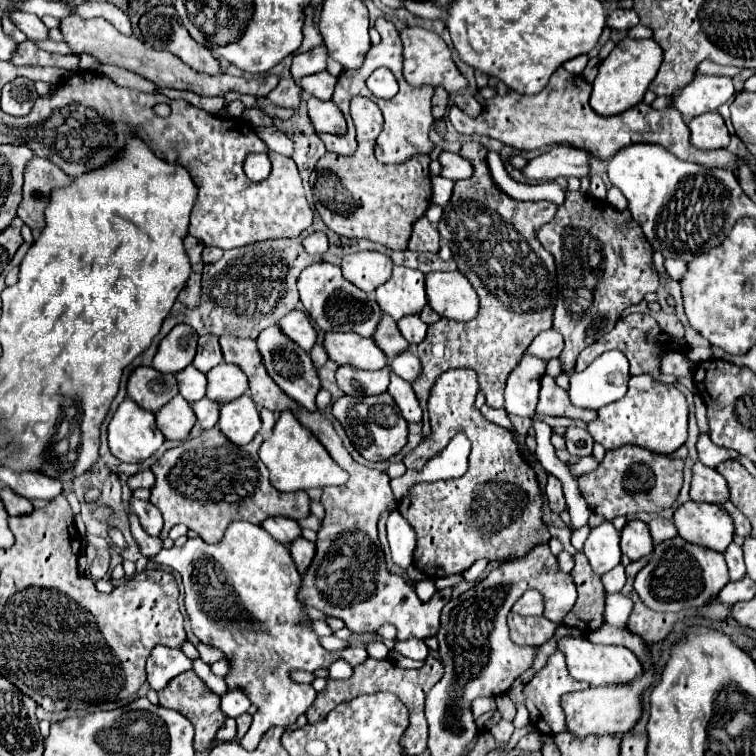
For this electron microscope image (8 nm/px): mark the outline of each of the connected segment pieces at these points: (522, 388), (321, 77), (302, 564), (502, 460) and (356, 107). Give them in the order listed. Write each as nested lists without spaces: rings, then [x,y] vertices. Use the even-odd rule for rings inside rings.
[[[524,353],[520,365],[514,369],[514,375],[508,377],[506,383],[506,411],[520,417],[532,417],[538,391],[540,391],[540,375],[546,371],[546,361],[538,361]]]
[[[322,71],[322,73],[316,73],[316,75],[302,77],[300,87],[316,99],[330,101],[332,93],[334,93],[334,87],[336,87],[336,77],[332,77],[328,71]]]
[[[300,537],[298,541],[290,543],[290,553],[292,553],[292,559],[294,559],[300,575],[304,575],[312,563],[314,555],[316,555],[316,545],[306,541],[304,537]]]
[[[474,369],[444,371],[430,393],[428,413],[432,437],[424,439],[404,457],[407,469],[421,471],[428,459],[438,455],[456,433],[464,433],[472,443],[468,471],[452,481],[416,483],[406,497],[398,501],[402,517],[416,531],[414,567],[428,579],[440,579],[468,571],[478,559],[508,561],[524,557],[530,549],[550,541],[542,521],[544,495],[538,487],[534,469],[522,459],[508,429],[502,429],[474,407],[478,393],[478,375]]]
[[[352,101],[352,119],[356,125],[358,149],[352,155],[326,153],[310,175],[314,205],[322,221],[338,235],[366,237],[390,249],[406,249],[412,223],[422,217],[430,205],[430,157],[412,155],[400,165],[380,163],[374,155],[374,143],[382,131],[382,113],[372,101]],[[346,191],[350,203],[346,205]]]

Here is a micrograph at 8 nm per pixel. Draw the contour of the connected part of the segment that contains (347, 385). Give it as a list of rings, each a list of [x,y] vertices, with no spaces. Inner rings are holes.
[[[342,365],[336,371],[336,381],[346,395],[362,399],[362,397],[384,393],[388,389],[388,375],[390,375],[390,369],[362,371],[362,369]]]

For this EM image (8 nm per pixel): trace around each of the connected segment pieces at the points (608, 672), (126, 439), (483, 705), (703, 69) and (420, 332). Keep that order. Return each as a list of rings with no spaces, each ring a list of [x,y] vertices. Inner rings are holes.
[[[578,637],[578,639],[560,639],[558,641],[558,649],[566,655],[566,665],[570,675],[576,681],[586,681],[590,687],[598,687],[598,685],[628,685],[632,681],[636,681],[638,677],[642,677],[644,667],[642,663],[636,659],[636,655],[620,645],[594,645],[590,643],[586,637]]]
[[[124,399],[108,425],[108,445],[114,457],[124,463],[142,463],[166,441],[156,427],[152,413],[140,409],[132,399]]]
[[[478,697],[478,699],[474,701],[474,705],[472,705],[472,713],[474,713],[474,717],[480,717],[482,713],[492,711],[492,709],[496,709],[496,703],[494,703],[492,697]]]
[[[702,61],[698,65],[698,71],[702,75],[728,75],[728,77],[734,77],[738,75],[742,69],[736,69],[736,67],[722,67],[722,65],[716,65],[712,61]]]
[[[414,315],[414,317],[402,317],[402,321],[398,321],[398,329],[400,329],[402,337],[414,347],[424,341],[428,325],[422,323],[422,319]]]

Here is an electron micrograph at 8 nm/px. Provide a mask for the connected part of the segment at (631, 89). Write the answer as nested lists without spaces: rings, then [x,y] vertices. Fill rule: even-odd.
[[[624,37],[612,53],[600,63],[598,75],[592,83],[592,95],[590,95],[590,107],[598,115],[620,115],[626,109],[638,105],[644,99],[644,93],[648,91],[648,85],[658,73],[658,67],[662,63],[662,49],[654,43],[654,39],[630,39]]]

